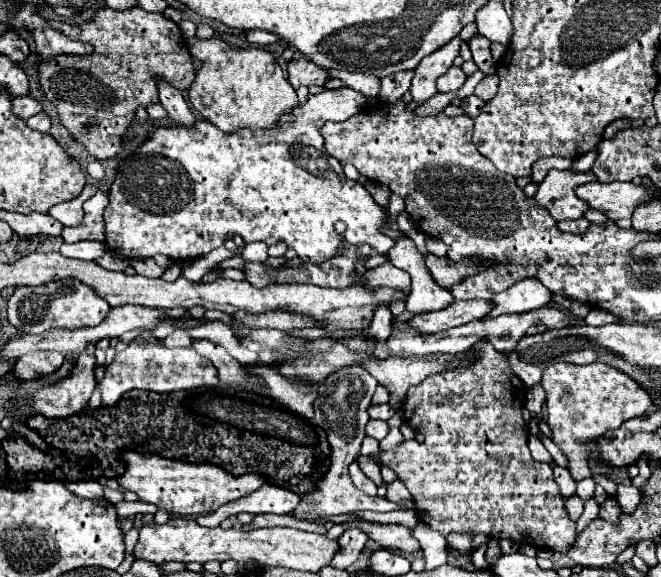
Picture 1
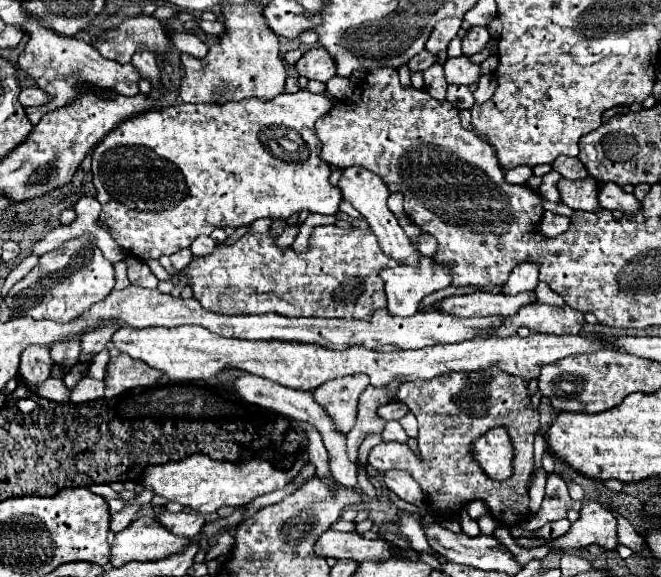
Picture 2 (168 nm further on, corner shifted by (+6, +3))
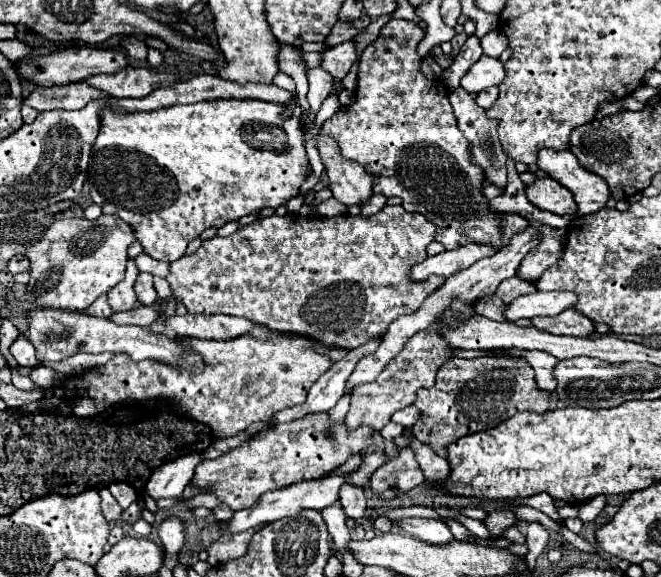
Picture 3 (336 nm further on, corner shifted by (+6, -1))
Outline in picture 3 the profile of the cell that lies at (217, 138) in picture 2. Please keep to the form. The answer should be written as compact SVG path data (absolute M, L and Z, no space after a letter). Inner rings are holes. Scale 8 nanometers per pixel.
M218 99L218 101L202 101L196 105L172 105L166 109L158 109L158 111L150 111L150 113L116 113L110 109L104 109L102 113L102 127L98 133L96 143L92 145L92 155L90 155L90 167L88 167L88 183L90 183L90 195L92 201L96 205L102 207L102 211L106 215L116 215L120 219L124 219L134 235L136 241L144 247L144 253L148 253L150 257L164 261L164 263L172 263L176 259L180 259L186 251L186 245L190 241L194 241L204 229L218 229L230 221L238 221L244 215L250 215L254 211L262 211L266 207L280 207L286 205L292 197L296 197L300 193L302 183L312 175L312 167L306 155L306 147L304 147L304 131L302 131L302 115L304 115L304 107L302 105L282 105L282 103L266 103L260 99ZM290 111L288 117L284 117L284 113ZM150 157L150 159L146 159Z

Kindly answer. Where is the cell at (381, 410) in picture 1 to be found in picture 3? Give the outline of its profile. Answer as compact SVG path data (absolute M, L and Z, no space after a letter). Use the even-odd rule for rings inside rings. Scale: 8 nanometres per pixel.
M410 405L410 407L404 407L404 409L396 411L392 415L392 421L398 423L398 425L402 425L402 427L412 427L418 421L418 417L420 417L420 411L414 405Z

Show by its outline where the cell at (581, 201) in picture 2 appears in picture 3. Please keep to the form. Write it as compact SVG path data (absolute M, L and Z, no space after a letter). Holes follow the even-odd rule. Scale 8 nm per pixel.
M550 177L538 179L532 185L528 185L526 195L536 207L540 207L544 211L552 211L558 215L566 215L566 213L574 215L576 213L576 201L572 199L572 193L564 185L556 183Z

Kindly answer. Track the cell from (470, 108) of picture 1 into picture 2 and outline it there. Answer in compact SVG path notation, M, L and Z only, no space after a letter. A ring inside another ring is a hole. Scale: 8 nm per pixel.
M482 75L480 81L478 81L478 89L474 91L474 99L476 103L484 103L488 101L496 91L496 79L494 75Z

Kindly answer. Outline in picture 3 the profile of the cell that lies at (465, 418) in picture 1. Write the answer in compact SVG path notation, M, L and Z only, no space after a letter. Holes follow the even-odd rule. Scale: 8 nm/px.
M452 357L440 367L436 385L418 391L414 405L420 409L420 419L414 423L412 431L416 431L416 437L432 447L436 455L448 461L448 445L456 439L478 433L480 429L492 429L518 411L546 413L550 409L550 395L536 387L534 369L524 359Z

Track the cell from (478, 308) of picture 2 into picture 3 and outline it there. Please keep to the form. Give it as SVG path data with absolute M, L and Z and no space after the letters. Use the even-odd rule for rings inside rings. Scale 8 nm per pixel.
M536 291L532 295L522 295L506 305L504 317L508 321L516 321L520 317L536 317L536 315L558 315L564 309L570 309L576 303L576 295L560 291L560 293L542 293Z

